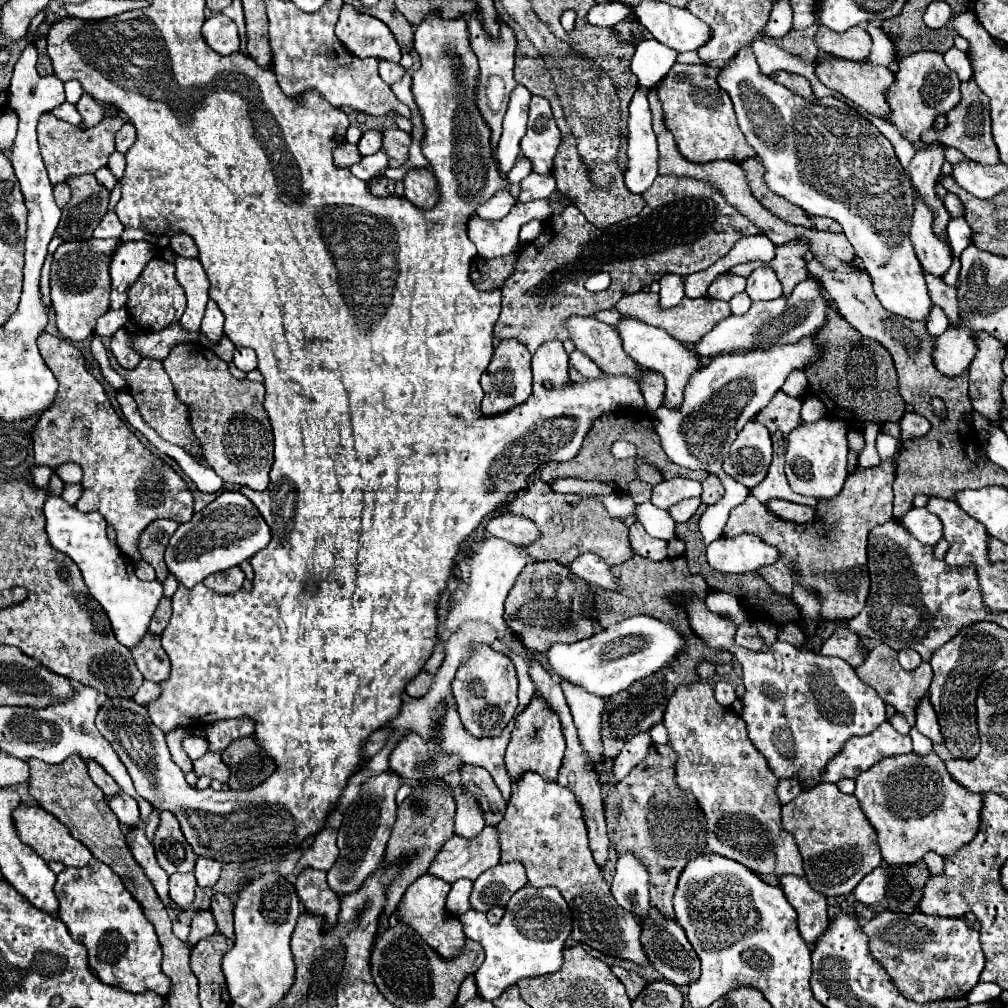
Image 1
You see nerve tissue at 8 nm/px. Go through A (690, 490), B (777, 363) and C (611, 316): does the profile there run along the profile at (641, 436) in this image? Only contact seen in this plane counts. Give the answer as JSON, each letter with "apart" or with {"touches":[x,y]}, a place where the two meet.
{"A":{"touches":[684,477]},"B":{"touches":[667,455]},"C":"apart"}

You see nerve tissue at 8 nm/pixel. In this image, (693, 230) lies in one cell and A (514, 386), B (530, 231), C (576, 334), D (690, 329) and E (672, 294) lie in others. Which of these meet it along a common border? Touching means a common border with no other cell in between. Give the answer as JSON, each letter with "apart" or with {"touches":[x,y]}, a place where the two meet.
{"A":{"touches":[519,343]},"B":{"touches":[536,237]},"C":{"touches":[572,315]},"D":{"touches":[626,294]},"E":{"touches":[670,274]}}

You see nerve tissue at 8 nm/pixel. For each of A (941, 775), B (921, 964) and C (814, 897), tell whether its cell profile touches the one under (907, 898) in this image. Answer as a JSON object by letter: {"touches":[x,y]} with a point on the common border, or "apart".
{"A":{"touches":[901,864]},"B":{"touches":[901,911]},"C":"apart"}

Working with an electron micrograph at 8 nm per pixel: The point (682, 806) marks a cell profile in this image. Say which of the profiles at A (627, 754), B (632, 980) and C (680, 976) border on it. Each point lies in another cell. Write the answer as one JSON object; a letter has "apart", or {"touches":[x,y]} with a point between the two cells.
{"A":{"touches":[637,764]},"B":"apart","C":{"touches":[661,912]}}

